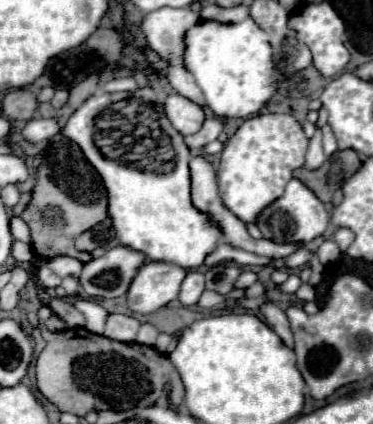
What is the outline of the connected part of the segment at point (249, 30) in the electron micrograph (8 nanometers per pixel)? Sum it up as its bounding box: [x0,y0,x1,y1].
[186,17,278,117]

